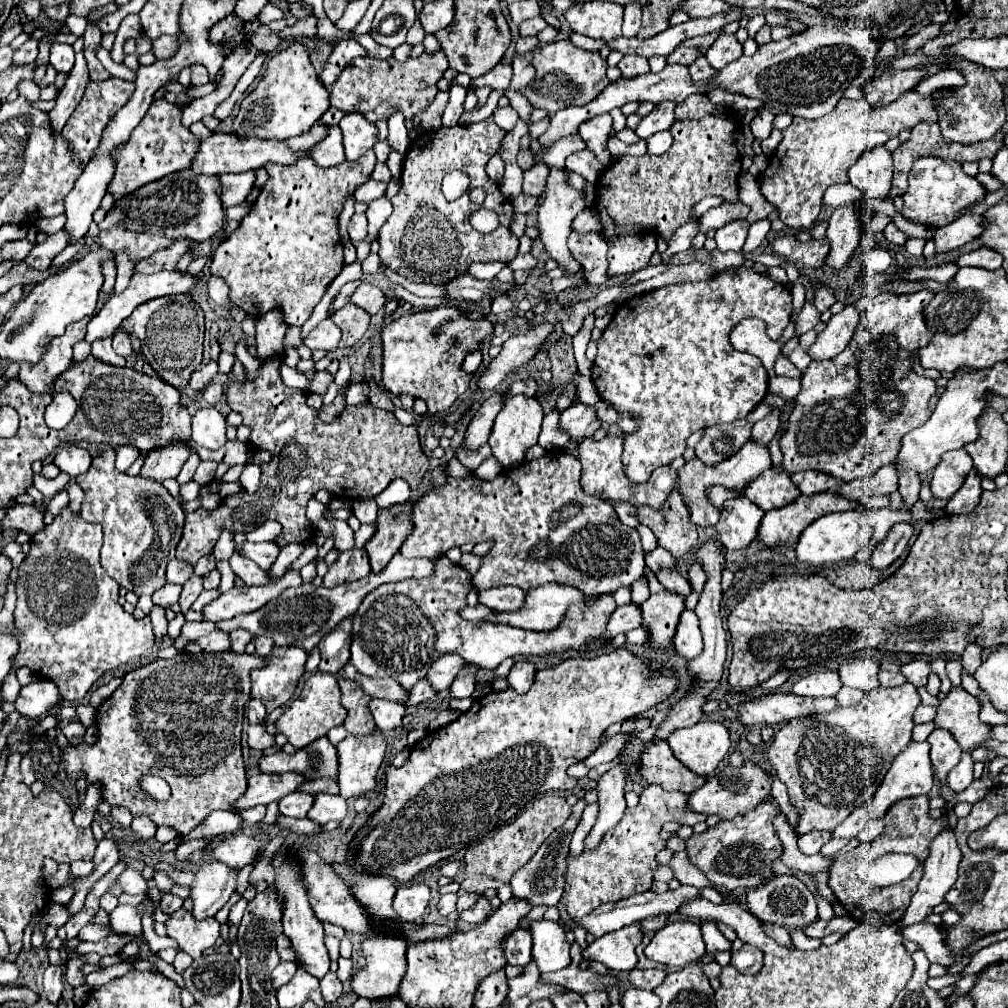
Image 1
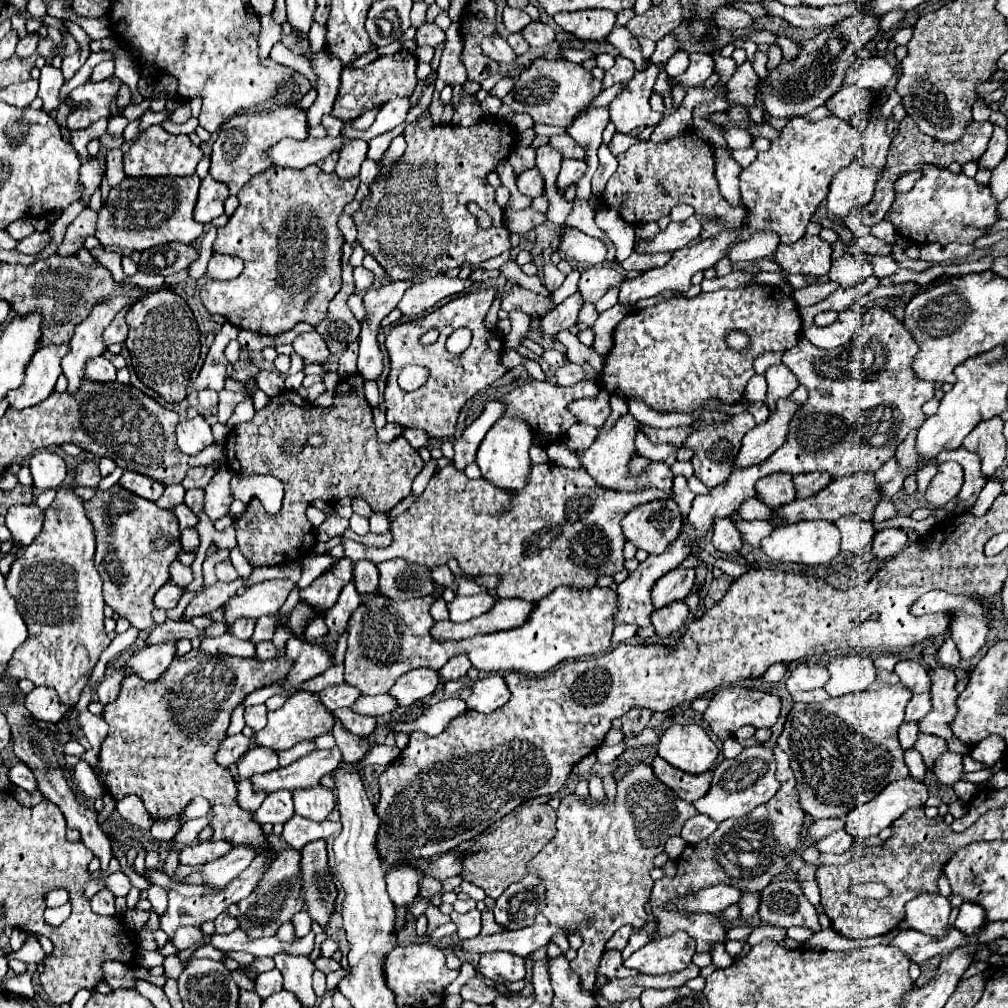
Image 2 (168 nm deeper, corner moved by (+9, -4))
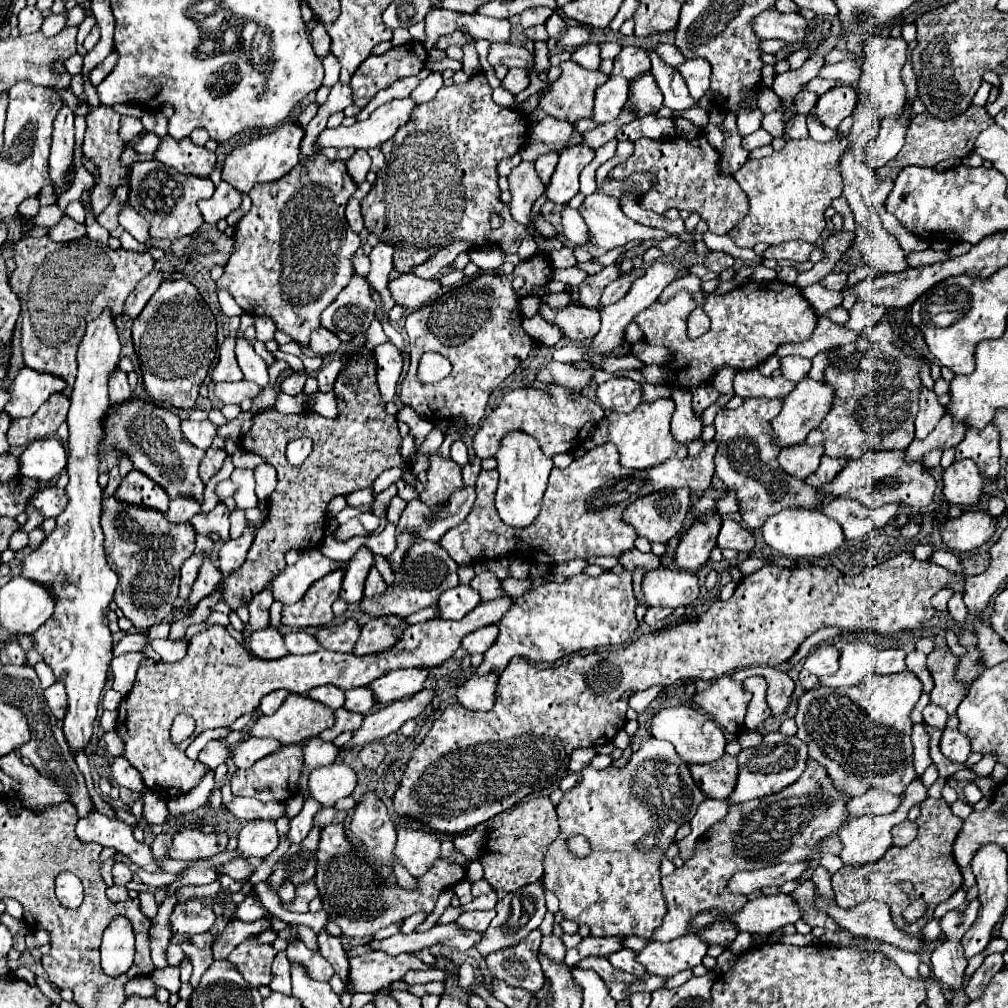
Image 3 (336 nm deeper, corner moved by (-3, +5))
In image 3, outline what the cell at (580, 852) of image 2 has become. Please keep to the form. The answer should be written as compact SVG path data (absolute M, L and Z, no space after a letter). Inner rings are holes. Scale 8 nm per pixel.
M655 738L643 742L623 768L609 766L605 770L595 770L593 766L585 766L575 788L565 792L561 804L557 806L561 834L549 846L543 864L543 882L559 898L559 908L565 918L587 924L591 928L591 936L636 935L639 938L651 938L667 914L659 884L661 858L665 856L669 844L675 842L677 828L695 816L697 806L705 798L707 796L691 778L689 762L681 760L669 742ZM577 834L583 834L591 844L591 854L585 858L571 854L567 848L567 840Z

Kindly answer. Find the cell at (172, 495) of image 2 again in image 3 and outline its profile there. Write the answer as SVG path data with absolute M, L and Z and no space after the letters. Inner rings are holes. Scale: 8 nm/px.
M175 498L175 500L171 500L165 516L169 522L175 522L175 524L191 522L191 518L199 512L199 508L201 506L193 498Z

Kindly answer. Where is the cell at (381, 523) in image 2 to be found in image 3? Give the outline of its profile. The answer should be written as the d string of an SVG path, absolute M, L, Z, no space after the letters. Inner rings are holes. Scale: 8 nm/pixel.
M387 522L385 530L379 534L373 534L371 540L367 540L367 546L381 556L389 556L389 552L393 552L395 548L395 526L391 522Z

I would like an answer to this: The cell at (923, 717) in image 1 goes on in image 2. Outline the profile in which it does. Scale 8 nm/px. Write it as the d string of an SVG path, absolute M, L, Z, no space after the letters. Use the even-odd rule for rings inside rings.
M915 721L901 723L901 727L899 727L899 741L901 741L903 749L913 747L915 741L917 741L917 735L919 735L919 725Z

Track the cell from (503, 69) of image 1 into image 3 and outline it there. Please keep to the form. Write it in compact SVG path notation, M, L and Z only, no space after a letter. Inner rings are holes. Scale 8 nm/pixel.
M511 68L509 74L503 78L503 88L511 94L519 94L529 86L529 72L521 68Z

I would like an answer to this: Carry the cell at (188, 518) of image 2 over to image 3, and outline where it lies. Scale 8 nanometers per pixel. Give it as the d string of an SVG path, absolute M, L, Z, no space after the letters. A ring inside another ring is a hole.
M219 502L213 512L205 514L205 516L203 516L203 514L197 514L191 524L193 524L195 530L201 532L201 534L219 532L221 540L225 542L225 540L229 540L229 514L231 514L231 512L227 510L227 506L225 506L223 502Z

